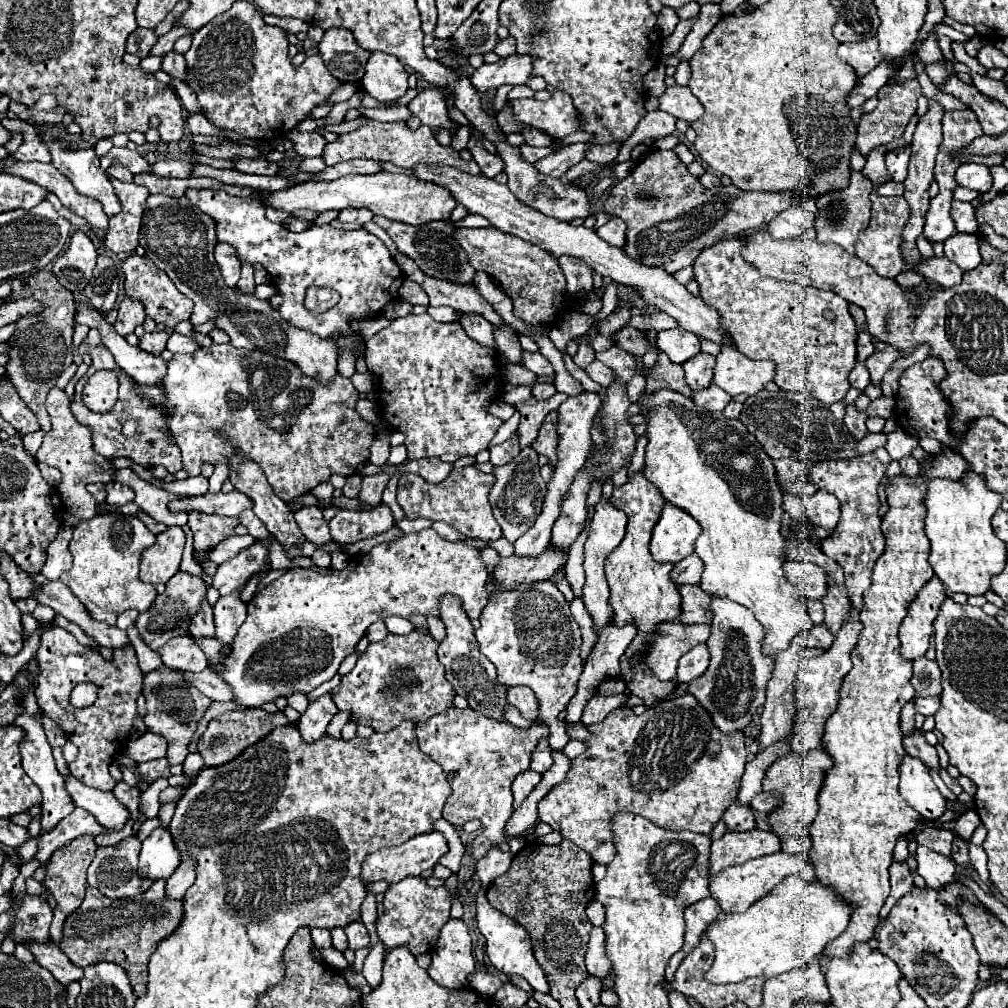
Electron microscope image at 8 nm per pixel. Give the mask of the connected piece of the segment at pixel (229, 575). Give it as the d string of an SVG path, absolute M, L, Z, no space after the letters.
M254 542L250 548L246 548L238 556L218 566L216 574L212 576L212 586L220 592L220 596L232 590L242 590L252 574L260 570L270 570L266 558L268 558L268 550L262 544Z

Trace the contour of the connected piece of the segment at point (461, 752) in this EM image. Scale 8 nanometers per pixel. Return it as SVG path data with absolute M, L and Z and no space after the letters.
M448 708L432 720L420 722L416 728L420 750L432 760L440 762L448 782L452 784L452 796L444 806L444 818L462 826L464 822L478 818L484 824L482 841L472 844L472 860L480 860L494 846L504 842L504 824L514 812L514 798L510 792L512 780L530 768L532 752L540 740L548 740L546 724L532 724L530 728L518 728L508 720L488 718L474 708Z

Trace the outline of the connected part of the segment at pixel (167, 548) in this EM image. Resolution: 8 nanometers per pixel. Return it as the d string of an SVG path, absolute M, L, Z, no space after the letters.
M170 526L156 534L156 542L142 552L140 580L148 584L166 584L178 572L184 544L186 536L180 526Z

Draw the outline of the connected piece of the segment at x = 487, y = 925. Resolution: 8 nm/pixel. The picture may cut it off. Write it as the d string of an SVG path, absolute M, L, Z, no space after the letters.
M480 888L478 894L475 897L476 902L476 920L478 920L478 928L482 932L482 936L486 938L486 952L488 952L488 958L490 962L504 974L518 974L522 978L526 978L530 982L530 986L536 990L536 992L542 992L542 994L548 994L548 980L546 980L546 974L542 970L542 966L536 962L534 954L532 954L532 948L530 948L530 936L526 932L524 926L520 926L516 920L512 920L510 916L498 912L496 908L493 908L488 904L486 900L486 892Z

